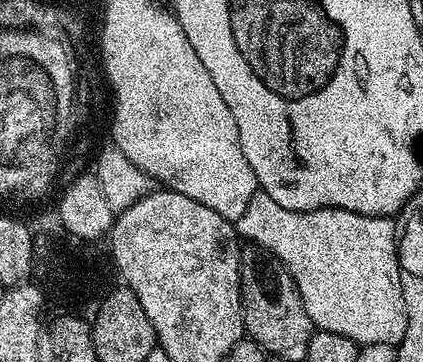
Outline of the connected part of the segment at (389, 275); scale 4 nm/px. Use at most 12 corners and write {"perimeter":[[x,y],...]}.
{"perimeter":[[254,203],[235,222],[320,331],[398,346],[393,217]]}

